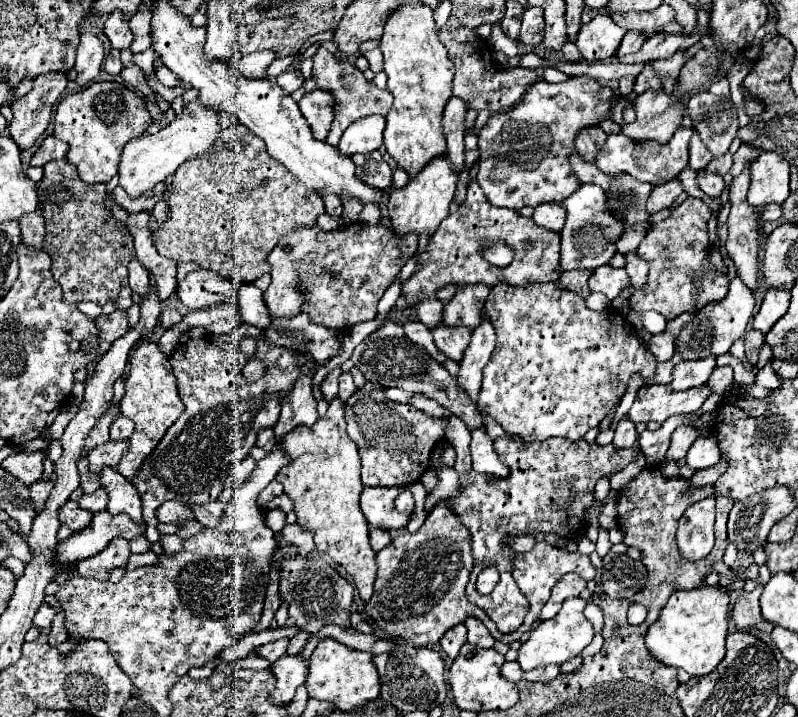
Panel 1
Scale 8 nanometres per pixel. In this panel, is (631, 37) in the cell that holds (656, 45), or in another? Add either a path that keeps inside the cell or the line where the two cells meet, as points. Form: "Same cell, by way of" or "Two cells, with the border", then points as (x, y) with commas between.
Two cells, with the border (619, 61), (622, 57), (624, 57), (624, 55), (637, 53), (640, 50), (640, 47), (642, 47), (642, 45), (644, 44), (645, 38)

